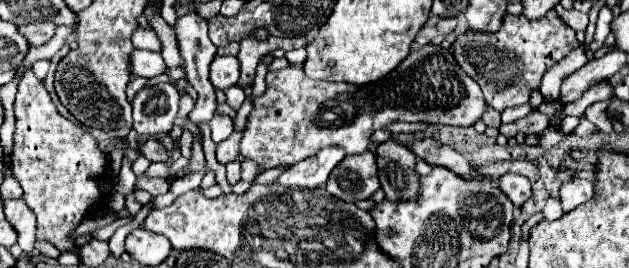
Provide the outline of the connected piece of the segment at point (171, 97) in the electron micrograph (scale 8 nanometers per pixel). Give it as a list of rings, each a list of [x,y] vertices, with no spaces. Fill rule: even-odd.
[[[173,84],[143,88],[133,100],[133,130],[141,136],[169,134],[179,110],[179,92]]]

